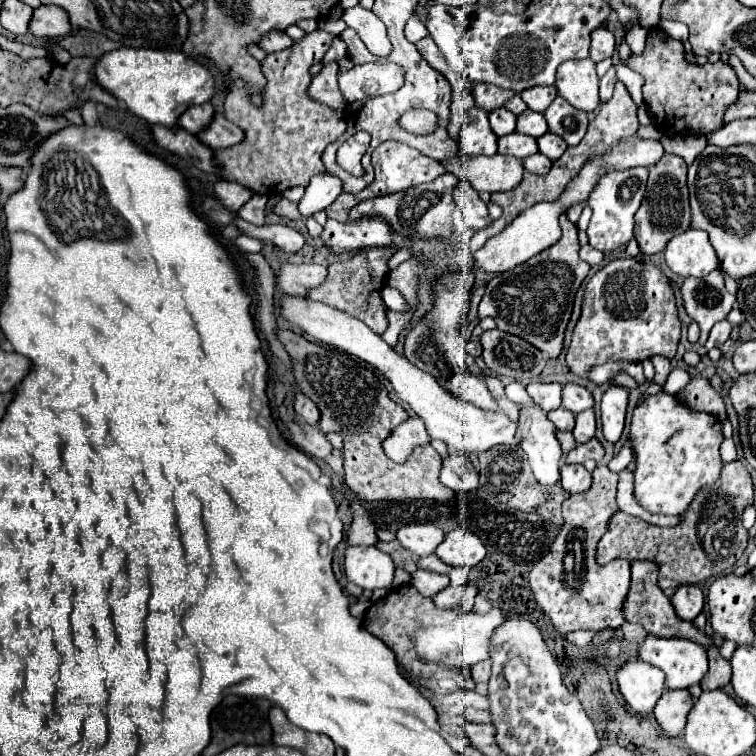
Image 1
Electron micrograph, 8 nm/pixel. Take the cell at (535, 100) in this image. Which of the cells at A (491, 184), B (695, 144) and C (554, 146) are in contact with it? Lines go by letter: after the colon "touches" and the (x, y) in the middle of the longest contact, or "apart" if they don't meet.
A: apart
B: apart
C: apart

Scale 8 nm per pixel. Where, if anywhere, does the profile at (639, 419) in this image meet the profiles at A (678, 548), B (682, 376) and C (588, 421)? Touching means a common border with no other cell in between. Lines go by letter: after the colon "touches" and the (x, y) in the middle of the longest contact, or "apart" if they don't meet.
A: touches (700, 489)
B: touches (668, 392)
C: apart

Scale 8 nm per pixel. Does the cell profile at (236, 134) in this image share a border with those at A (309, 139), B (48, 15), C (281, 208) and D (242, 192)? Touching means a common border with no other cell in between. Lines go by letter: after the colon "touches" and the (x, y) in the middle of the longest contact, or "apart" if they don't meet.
A: touches (236, 126)
B: apart
C: apart
D: apart

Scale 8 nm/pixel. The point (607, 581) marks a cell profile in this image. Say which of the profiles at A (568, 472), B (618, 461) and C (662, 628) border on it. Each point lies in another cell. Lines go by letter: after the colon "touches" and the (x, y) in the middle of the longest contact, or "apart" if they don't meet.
A: touches (585, 490)
B: touches (611, 470)
C: touches (627, 592)

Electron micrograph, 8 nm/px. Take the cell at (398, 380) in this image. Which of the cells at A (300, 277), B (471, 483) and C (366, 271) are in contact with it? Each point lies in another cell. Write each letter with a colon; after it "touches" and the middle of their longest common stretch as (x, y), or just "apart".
A: touches (296, 296)
B: touches (460, 451)
C: touches (347, 313)

